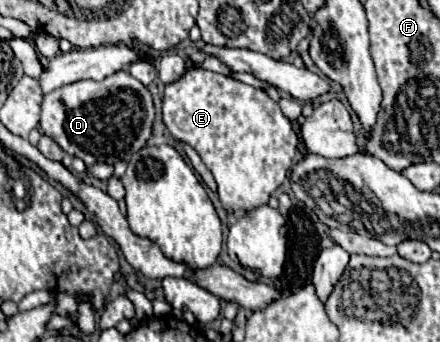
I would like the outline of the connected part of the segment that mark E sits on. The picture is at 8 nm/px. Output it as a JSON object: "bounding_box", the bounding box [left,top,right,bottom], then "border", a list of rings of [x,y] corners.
{"bounding_box":[163,68,297,214],"border":[[[191,68],[177,82],[165,86],[163,122],[177,140],[183,140],[197,150],[203,164],[211,170],[217,182],[219,202],[229,214],[237,210],[251,212],[257,206],[267,204],[269,196],[285,182],[297,150],[297,134],[293,132],[291,120],[281,112],[277,102],[273,102],[261,88],[247,86],[205,68]]]}

